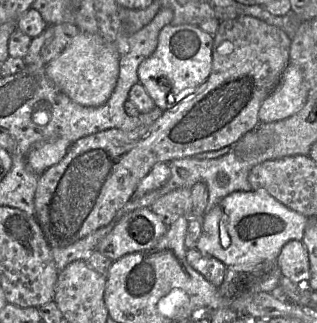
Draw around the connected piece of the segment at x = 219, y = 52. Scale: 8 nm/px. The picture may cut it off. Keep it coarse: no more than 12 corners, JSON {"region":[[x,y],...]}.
{"region":[[223,21],[211,74],[40,175],[50,247],[108,225],[156,163],[233,146],[290,63],[281,29]]}

